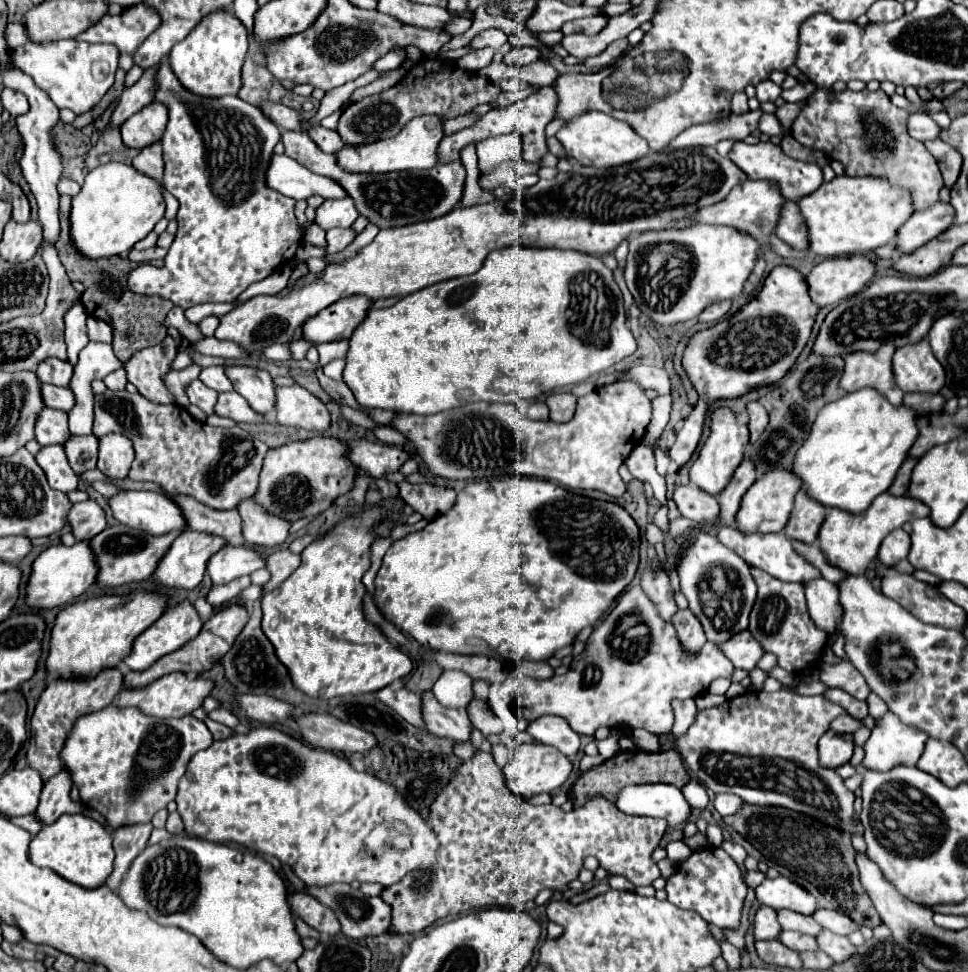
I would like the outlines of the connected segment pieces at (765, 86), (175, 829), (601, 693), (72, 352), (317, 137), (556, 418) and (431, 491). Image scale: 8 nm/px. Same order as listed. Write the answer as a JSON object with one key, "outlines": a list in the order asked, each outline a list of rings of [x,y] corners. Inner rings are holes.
{"outlines":[[[[769,79],[761,81],[755,89],[757,89],[757,99],[759,99],[759,103],[775,101],[775,99],[781,95],[781,87],[779,87],[779,85],[775,85],[775,83],[773,83],[773,81],[769,81]]],[[[175,811],[175,813],[169,813],[169,819],[167,819],[165,829],[167,829],[169,833],[173,833],[173,835],[183,833],[183,823],[181,823],[181,817],[179,817],[177,811]]],[[[639,585],[627,587],[615,609],[595,627],[591,637],[587,639],[587,647],[581,655],[575,657],[575,671],[567,671],[565,675],[553,675],[551,679],[531,679],[523,677],[519,683],[519,693],[515,697],[515,703],[519,697],[525,697],[527,701],[527,721],[535,721],[541,715],[559,715],[567,719],[571,729],[579,735],[593,737],[599,727],[623,727],[623,729],[647,729],[655,735],[671,733],[673,725],[673,699],[687,699],[697,697],[701,691],[709,687],[709,683],[717,677],[731,677],[733,665],[731,661],[713,645],[705,643],[699,653],[687,653],[681,649],[681,643],[677,641],[677,631],[671,623],[661,621],[657,607],[653,601],[649,601],[647,593]]],[[[75,305],[75,309],[71,309],[65,315],[65,341],[67,341],[67,353],[69,353],[69,363],[75,365],[77,363],[77,353],[87,345],[87,311],[81,305]]],[[[317,125],[317,127],[313,127],[309,131],[309,137],[325,153],[337,153],[337,151],[343,149],[343,145],[341,145],[341,141],[339,141],[339,137],[337,137],[337,133],[333,129],[325,129],[325,127]]],[[[553,393],[547,397],[549,419],[553,423],[567,423],[573,419],[577,409],[577,397],[573,393]]],[[[406,481],[399,483],[398,488],[403,500],[407,501],[417,513],[421,513],[427,521],[449,511],[455,503],[453,489],[441,489],[433,485],[419,485]],[[439,503],[441,503],[441,511],[439,511]]]]}

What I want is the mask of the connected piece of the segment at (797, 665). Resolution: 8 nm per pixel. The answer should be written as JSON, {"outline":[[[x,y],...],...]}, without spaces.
{"outline":[[[751,569],[751,575],[759,589],[753,611],[749,615],[751,635],[761,643],[763,651],[773,653],[777,657],[777,665],[781,669],[791,673],[803,673],[815,669],[828,644],[828,635],[811,621],[803,585],[769,577],[769,573],[761,569]]]}

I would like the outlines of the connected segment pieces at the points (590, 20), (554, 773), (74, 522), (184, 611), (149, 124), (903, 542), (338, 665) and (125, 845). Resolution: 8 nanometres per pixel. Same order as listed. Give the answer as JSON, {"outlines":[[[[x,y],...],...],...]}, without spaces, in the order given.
{"outlines":[[[[597,15],[597,17],[585,17],[585,19],[575,19],[575,21],[569,21],[561,27],[563,35],[569,35],[569,33],[585,33],[585,35],[595,35],[599,33],[607,23],[607,17],[603,15]]],[[[525,743],[515,747],[515,751],[509,757],[509,763],[503,769],[503,775],[505,775],[505,785],[513,795],[517,795],[519,799],[529,799],[539,793],[555,793],[557,789],[561,789],[571,769],[573,767],[569,759],[563,753],[557,753],[557,749],[541,743]]],[[[95,501],[75,503],[67,513],[67,523],[71,527],[73,537],[79,541],[87,541],[107,527],[105,513]]],[[[183,601],[175,607],[169,607],[151,627],[147,627],[133,643],[133,651],[131,655],[127,655],[123,659],[123,665],[127,665],[133,671],[145,671],[149,669],[157,659],[161,659],[167,653],[173,653],[177,649],[181,649],[185,643],[189,643],[193,637],[197,637],[197,633],[201,631],[203,621],[199,619],[195,607],[189,601]]],[[[159,101],[149,103],[121,125],[123,143],[135,149],[143,149],[151,143],[157,143],[165,133],[167,119],[169,119],[169,111],[163,103]]],[[[895,529],[883,539],[879,549],[879,559],[885,565],[897,565],[901,559],[909,555],[909,549],[911,549],[909,533],[905,533],[903,529]]],[[[369,509],[357,519],[345,519],[339,527],[335,527],[331,535],[325,535],[323,539],[317,539],[309,547],[305,547],[297,571],[289,575],[277,589],[261,597],[263,633],[273,643],[277,659],[287,667],[293,687],[313,699],[375,693],[391,685],[395,679],[403,679],[413,669],[411,659],[395,649],[385,639],[385,635],[365,619],[361,607],[361,599],[365,595],[365,585],[361,583],[361,577],[371,565],[369,547],[375,539],[373,525],[381,519],[381,515],[383,509]]],[[[145,823],[145,825],[129,825],[129,827],[117,829],[117,833],[113,833],[115,867],[113,867],[113,873],[105,881],[105,885],[111,891],[117,891],[121,877],[127,873],[127,865],[133,861],[133,857],[137,857],[137,853],[141,853],[141,849],[145,849],[151,829],[153,829],[153,825]]]]}

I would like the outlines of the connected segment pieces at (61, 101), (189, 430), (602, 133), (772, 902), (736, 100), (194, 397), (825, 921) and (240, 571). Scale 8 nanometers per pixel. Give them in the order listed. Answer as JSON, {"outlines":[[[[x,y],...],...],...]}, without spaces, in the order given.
{"outlines":[[[[49,41],[25,43],[15,49],[15,65],[27,73],[39,89],[43,89],[57,109],[71,109],[75,115],[91,111],[109,91],[115,79],[119,49],[115,45],[91,45],[83,41]]],[[[105,391],[95,397],[93,433],[101,437],[109,431],[123,433],[135,445],[131,479],[155,481],[169,495],[185,493],[213,509],[235,509],[241,497],[257,491],[263,459],[269,451],[263,441],[239,425],[233,429],[209,427],[179,405],[159,405],[129,391]]],[[[587,111],[577,117],[571,117],[555,135],[561,145],[565,147],[567,157],[577,159],[581,165],[589,167],[609,167],[609,165],[623,165],[629,161],[635,161],[637,157],[643,157],[649,153],[649,145],[643,137],[633,133],[633,129],[611,115],[599,113],[599,111]]],[[[777,877],[777,879],[765,879],[757,889],[755,889],[757,901],[761,905],[767,905],[771,909],[789,909],[795,913],[811,915],[817,909],[817,901],[811,893],[801,889],[797,883],[789,881],[787,877]]],[[[743,91],[739,93],[733,93],[733,101],[731,101],[731,111],[741,115],[741,113],[747,113],[749,107],[747,107],[747,95]]],[[[193,381],[189,387],[187,387],[187,395],[189,395],[189,401],[191,405],[197,405],[201,411],[205,411],[207,415],[213,415],[213,405],[217,403],[217,391],[205,387],[201,381]]],[[[817,909],[817,913],[811,915],[823,929],[829,929],[837,935],[849,935],[857,929],[857,923],[853,923],[847,915],[841,915],[833,909]]],[[[227,545],[209,559],[207,573],[215,585],[225,585],[237,577],[251,575],[261,567],[265,567],[263,553],[245,545]]]]}

